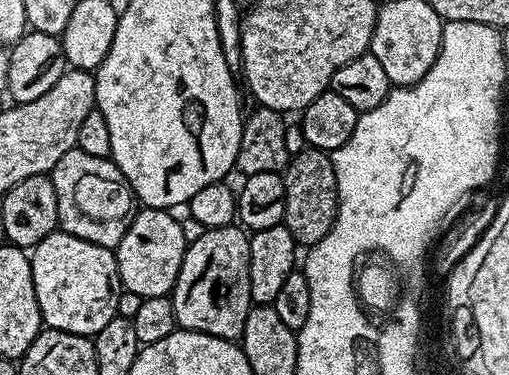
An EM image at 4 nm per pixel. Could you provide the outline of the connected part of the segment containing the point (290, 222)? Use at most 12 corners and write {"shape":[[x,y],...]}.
{"shape":[[307,146],[289,158],[283,226],[307,249],[330,233],[332,156]]}

